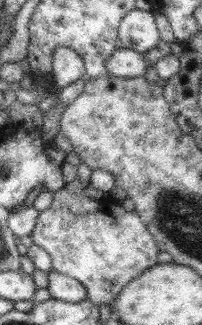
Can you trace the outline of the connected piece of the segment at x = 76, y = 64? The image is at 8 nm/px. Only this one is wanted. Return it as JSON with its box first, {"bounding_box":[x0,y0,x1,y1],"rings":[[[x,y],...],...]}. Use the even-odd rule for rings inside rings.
{"bounding_box":[50,44,85,88],"rings":[[[58,44],[52,52],[50,65],[54,85],[64,88],[66,85],[85,77],[82,58],[70,46]]]}

